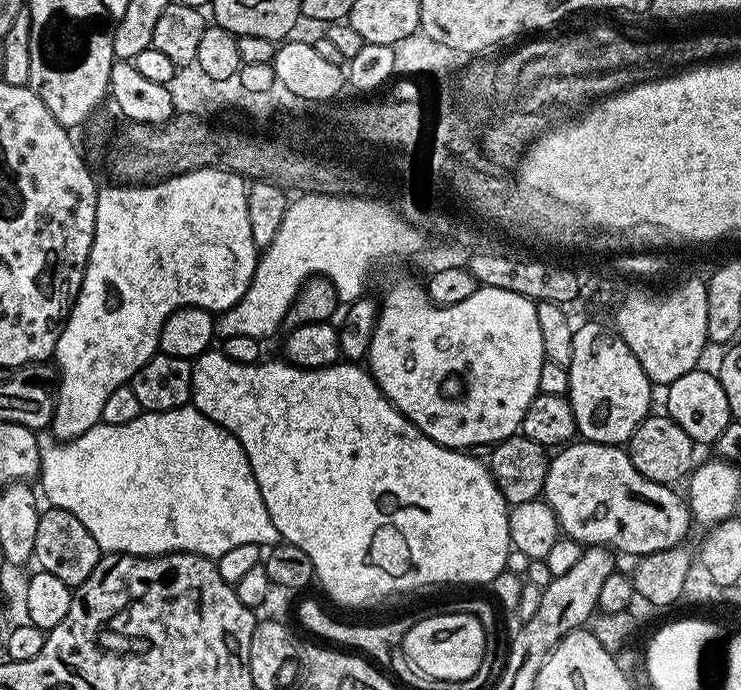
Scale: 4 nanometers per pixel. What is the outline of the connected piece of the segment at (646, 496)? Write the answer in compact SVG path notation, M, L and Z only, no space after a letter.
M573 442L549 459L542 496L554 510L567 539L581 546L611 548L639 558L685 543L690 508L676 491L675 487L650 482L650 478L638 474L623 447Z

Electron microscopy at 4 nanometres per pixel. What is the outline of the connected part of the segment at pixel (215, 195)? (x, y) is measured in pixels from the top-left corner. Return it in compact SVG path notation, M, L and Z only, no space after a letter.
M217 168L206 170L194 170L181 176L172 176L168 180L157 180L147 184L130 184L127 182L112 182L109 188L101 187L96 193L98 198L98 210L96 211L96 229L94 230L94 242L90 250L90 258L86 266L84 281L80 287L80 293L76 299L76 305L72 307L72 313L68 315L68 321L64 323L62 334L56 343L54 361L60 367L60 392L55 393L54 407L52 409L52 422L50 431L57 441L67 442L77 440L86 430L90 430L101 423L100 415L106 398L118 390L118 386L129 383L132 376L160 347L160 335L166 318L179 308L204 308L213 314L219 314L230 310L246 294L246 290L252 284L254 270L258 259L258 249L254 238L250 234L250 214L246 210L249 185L243 176L233 172L223 172Z

